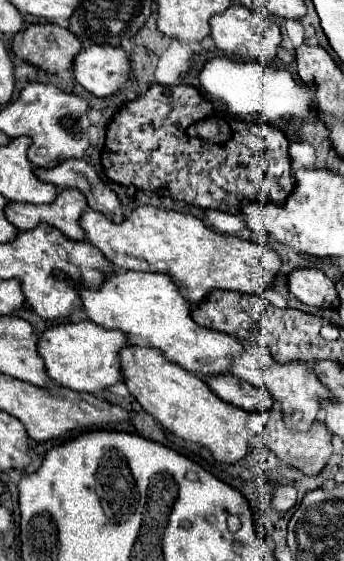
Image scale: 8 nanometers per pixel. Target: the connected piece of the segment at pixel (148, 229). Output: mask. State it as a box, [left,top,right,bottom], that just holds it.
[79,205,283,307]

